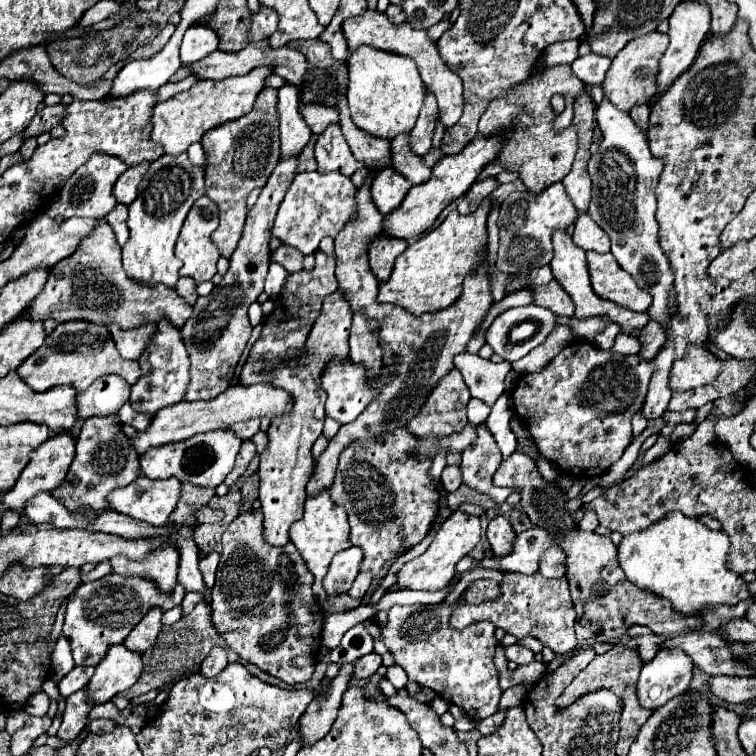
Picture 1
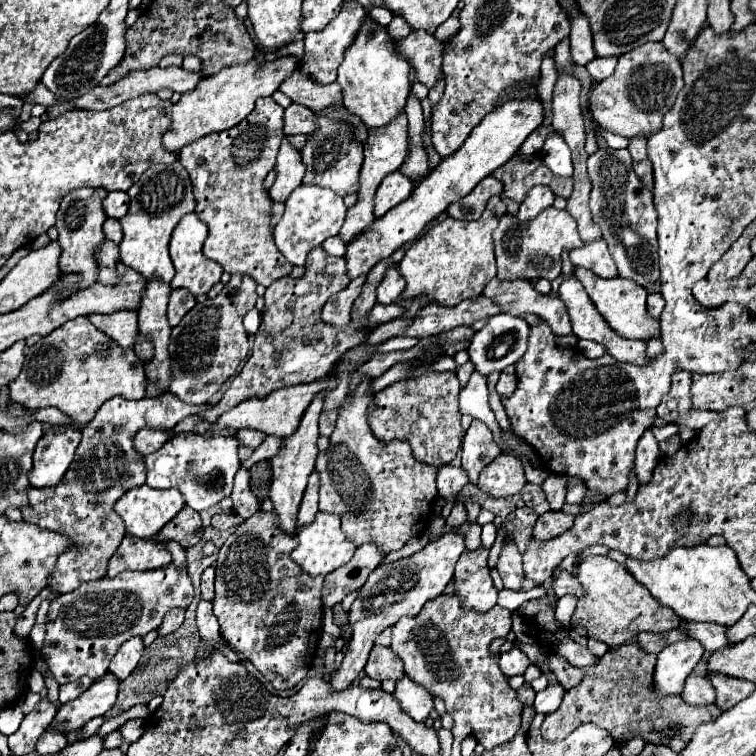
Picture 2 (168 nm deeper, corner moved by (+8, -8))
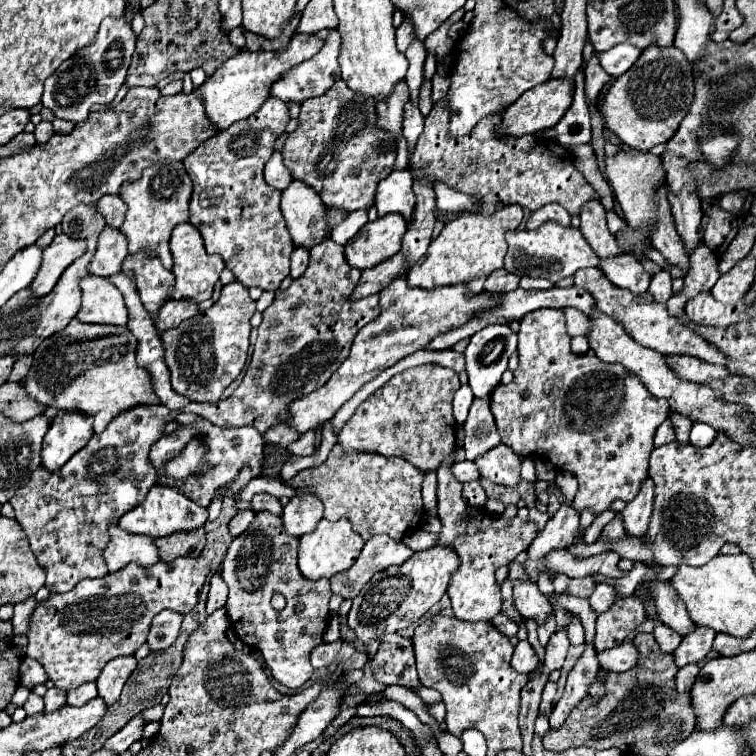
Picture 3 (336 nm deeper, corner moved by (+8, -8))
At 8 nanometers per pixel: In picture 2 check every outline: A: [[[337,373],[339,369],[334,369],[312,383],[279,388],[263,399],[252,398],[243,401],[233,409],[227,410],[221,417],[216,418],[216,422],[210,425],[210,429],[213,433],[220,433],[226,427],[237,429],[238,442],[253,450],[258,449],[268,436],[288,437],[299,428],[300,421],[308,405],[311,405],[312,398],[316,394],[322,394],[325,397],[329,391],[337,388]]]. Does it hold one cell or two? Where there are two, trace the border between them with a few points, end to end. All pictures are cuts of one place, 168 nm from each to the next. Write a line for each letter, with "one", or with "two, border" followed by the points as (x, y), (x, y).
A: two, border (237, 429), (243, 427), (256, 428), (267, 436)

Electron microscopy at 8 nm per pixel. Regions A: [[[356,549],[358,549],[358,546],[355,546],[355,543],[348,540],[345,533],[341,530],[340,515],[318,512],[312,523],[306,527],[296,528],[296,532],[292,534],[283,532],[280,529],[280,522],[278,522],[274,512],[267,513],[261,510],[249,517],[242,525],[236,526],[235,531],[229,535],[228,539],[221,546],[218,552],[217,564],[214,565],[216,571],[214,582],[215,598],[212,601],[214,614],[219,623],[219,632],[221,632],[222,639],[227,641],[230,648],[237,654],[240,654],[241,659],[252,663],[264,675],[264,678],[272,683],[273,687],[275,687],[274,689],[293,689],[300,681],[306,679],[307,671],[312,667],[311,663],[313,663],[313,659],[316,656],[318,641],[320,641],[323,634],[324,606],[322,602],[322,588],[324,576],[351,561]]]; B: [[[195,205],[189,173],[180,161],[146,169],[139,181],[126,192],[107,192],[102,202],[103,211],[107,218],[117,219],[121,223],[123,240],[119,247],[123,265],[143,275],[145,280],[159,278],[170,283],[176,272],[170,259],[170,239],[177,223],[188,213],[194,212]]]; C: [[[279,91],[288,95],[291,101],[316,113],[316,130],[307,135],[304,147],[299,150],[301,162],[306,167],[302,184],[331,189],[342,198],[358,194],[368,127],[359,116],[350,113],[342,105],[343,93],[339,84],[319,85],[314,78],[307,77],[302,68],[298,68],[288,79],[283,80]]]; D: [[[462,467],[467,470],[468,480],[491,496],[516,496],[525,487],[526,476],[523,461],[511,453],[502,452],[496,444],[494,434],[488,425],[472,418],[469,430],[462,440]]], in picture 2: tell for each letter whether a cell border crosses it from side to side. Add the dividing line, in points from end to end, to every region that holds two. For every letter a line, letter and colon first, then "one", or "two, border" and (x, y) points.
A: two, border (294, 534), (293, 538), (297, 544), (290, 553), (292, 559), (310, 575), (323, 576)
B: two, border (126, 191), (129, 199), (128, 208), (118, 220)
C: two, border (316, 114), (341, 118), (349, 123), (355, 136), (363, 144)
D: two, border (501, 451), (478, 473), (476, 484)

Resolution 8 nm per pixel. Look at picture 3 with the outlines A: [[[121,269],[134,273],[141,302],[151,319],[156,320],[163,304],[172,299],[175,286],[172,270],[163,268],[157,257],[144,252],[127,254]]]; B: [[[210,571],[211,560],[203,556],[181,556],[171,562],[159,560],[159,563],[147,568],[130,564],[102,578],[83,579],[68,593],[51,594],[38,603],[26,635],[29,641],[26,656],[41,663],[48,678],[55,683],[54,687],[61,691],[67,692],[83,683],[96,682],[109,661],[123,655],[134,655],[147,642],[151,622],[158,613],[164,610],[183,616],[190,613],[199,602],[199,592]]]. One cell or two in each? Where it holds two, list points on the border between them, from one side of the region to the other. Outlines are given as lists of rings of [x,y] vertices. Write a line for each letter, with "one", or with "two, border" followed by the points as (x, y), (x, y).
A: one
B: one

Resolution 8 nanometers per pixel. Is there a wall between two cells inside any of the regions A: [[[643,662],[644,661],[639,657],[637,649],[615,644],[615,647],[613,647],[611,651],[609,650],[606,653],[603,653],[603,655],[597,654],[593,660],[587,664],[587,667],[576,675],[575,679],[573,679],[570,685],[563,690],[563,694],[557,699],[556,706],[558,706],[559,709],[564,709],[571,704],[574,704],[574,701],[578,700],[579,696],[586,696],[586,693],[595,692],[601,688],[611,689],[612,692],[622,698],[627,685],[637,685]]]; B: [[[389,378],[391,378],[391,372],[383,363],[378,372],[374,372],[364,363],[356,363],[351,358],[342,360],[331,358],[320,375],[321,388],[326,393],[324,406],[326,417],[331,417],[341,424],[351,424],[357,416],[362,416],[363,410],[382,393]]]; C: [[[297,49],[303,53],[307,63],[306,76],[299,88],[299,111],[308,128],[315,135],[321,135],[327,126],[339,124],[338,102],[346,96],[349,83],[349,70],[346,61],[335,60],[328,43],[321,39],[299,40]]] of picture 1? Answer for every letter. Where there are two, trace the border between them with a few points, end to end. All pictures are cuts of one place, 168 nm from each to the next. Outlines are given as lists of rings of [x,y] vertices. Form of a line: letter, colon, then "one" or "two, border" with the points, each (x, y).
A: one
B: one
C: two, border (300, 103), (311, 102), (326, 106), (337, 106)

